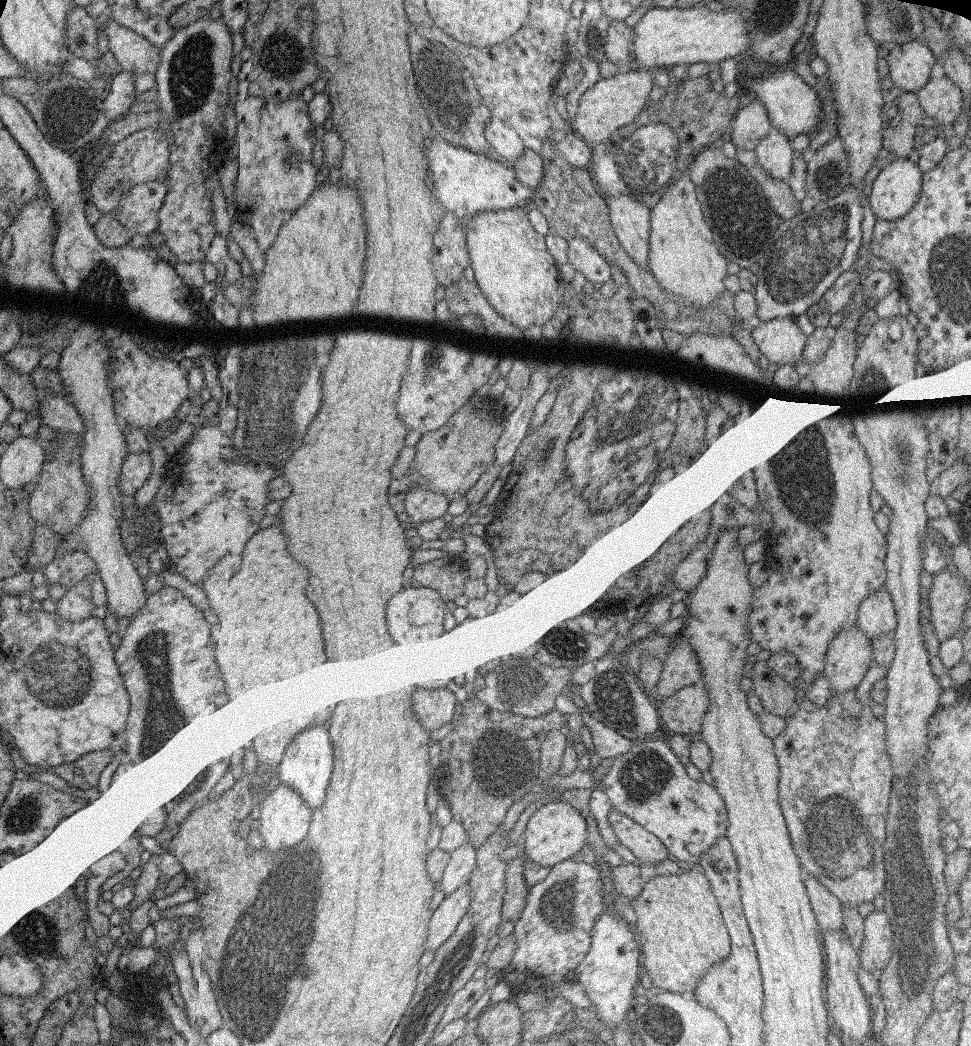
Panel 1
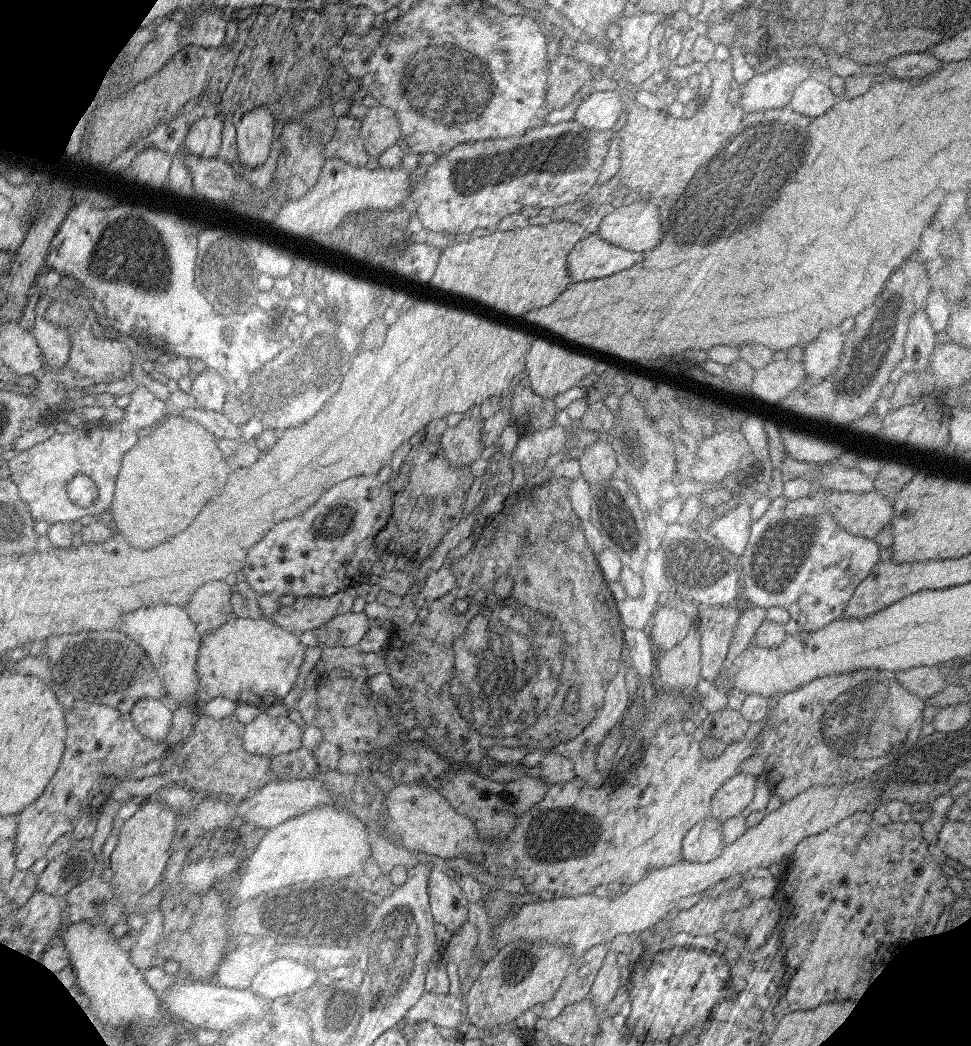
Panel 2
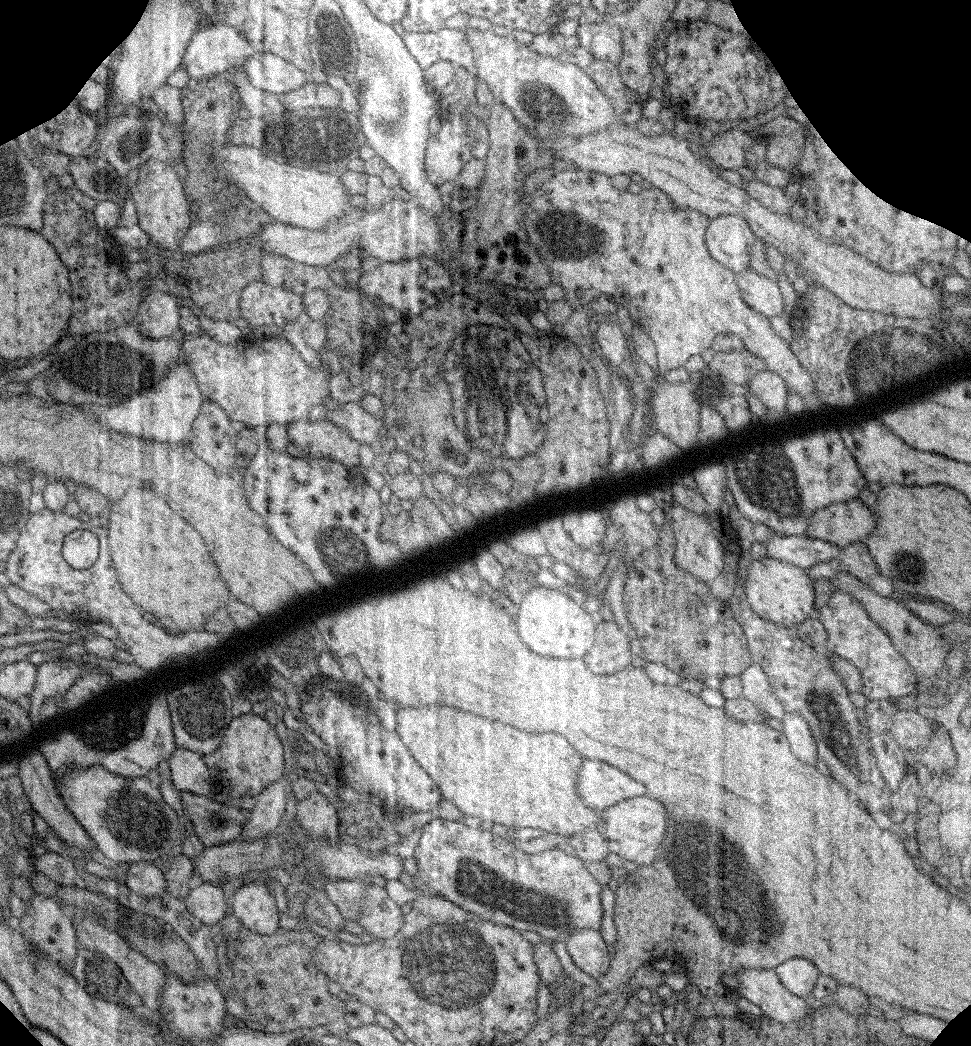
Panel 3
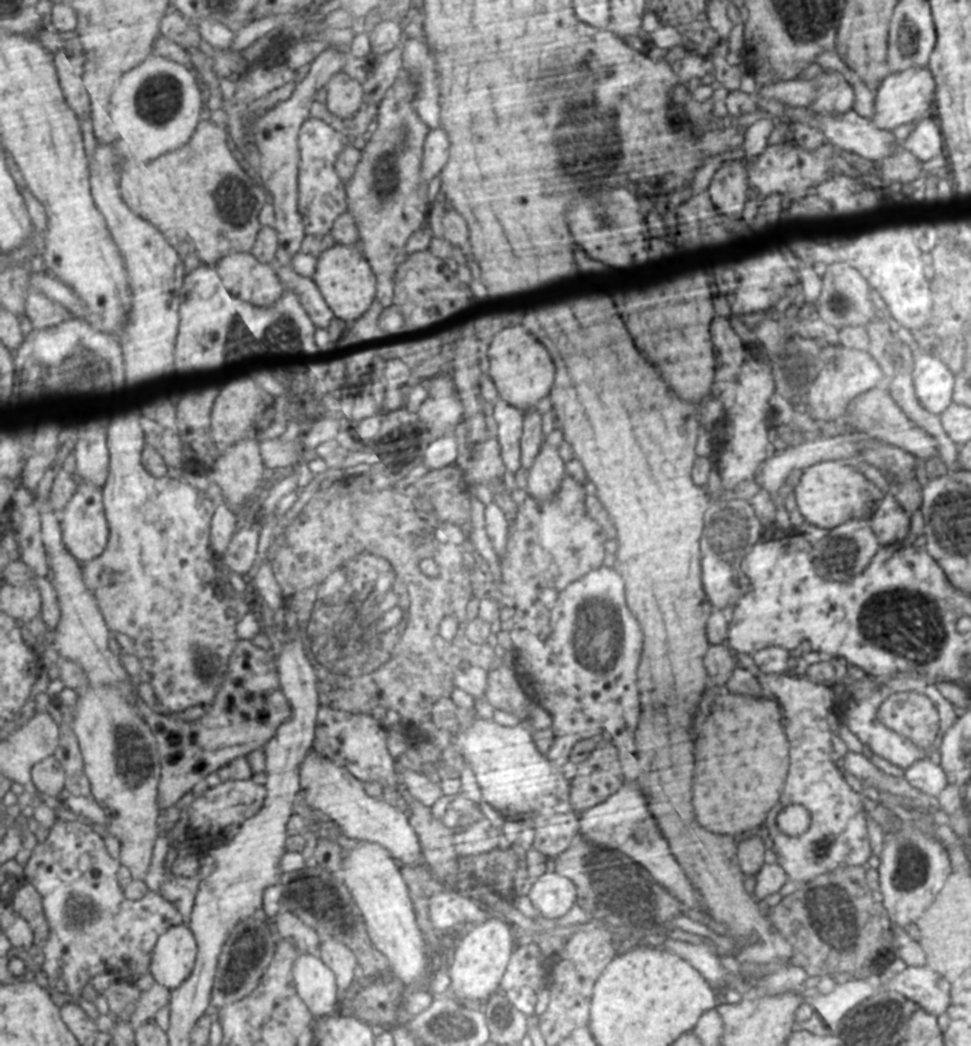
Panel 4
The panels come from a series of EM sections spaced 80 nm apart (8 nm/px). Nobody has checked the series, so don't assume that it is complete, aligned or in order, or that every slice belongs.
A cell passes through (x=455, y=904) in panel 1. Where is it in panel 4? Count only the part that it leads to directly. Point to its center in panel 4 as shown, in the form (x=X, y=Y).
(x=435, y=146)

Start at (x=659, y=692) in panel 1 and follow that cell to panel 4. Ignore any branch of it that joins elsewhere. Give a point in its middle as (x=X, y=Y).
(x=239, y=470)

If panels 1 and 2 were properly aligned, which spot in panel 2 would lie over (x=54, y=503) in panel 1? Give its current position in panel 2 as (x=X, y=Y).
(x=298, y=156)

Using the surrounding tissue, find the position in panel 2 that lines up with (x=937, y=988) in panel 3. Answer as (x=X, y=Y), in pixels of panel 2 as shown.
(x=951, y=89)

